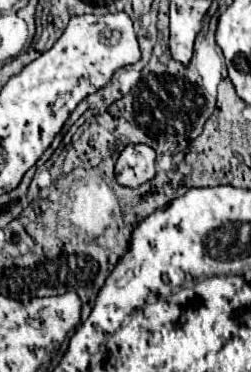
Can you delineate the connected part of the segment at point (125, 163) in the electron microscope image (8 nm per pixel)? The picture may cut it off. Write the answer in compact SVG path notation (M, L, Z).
M127 145L115 161L115 179L125 187L139 187L155 177L155 151L151 147Z

